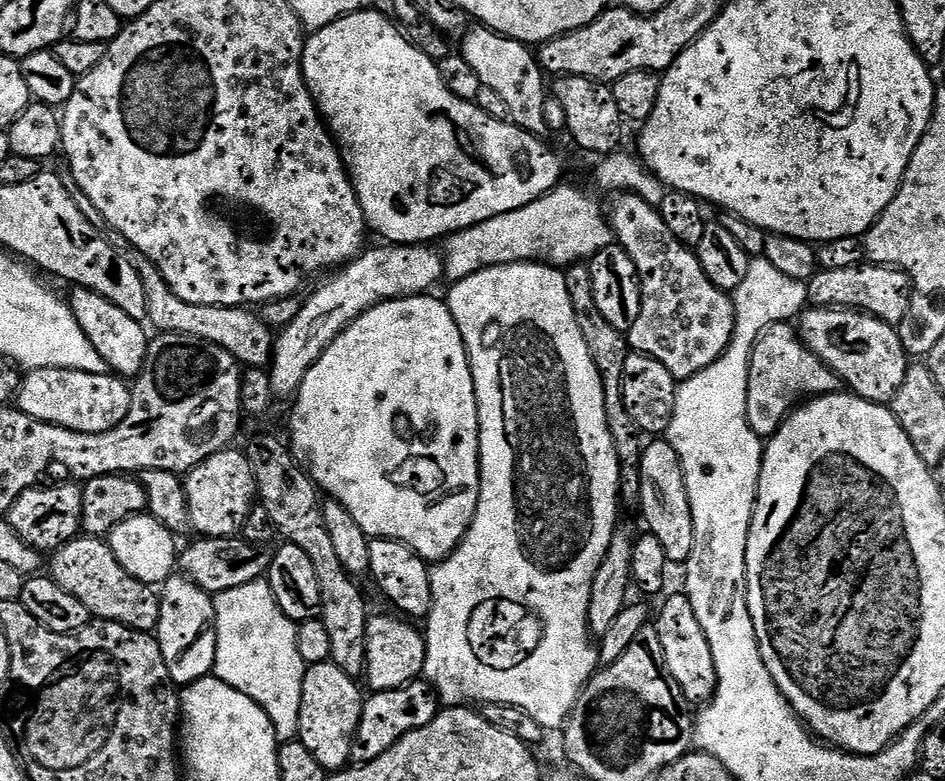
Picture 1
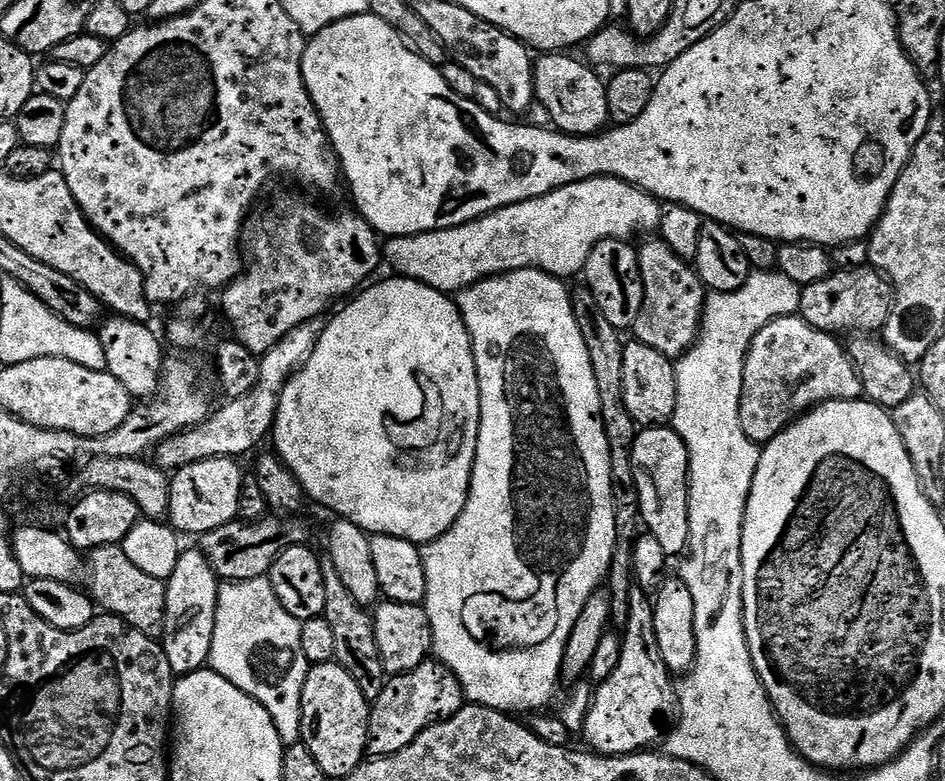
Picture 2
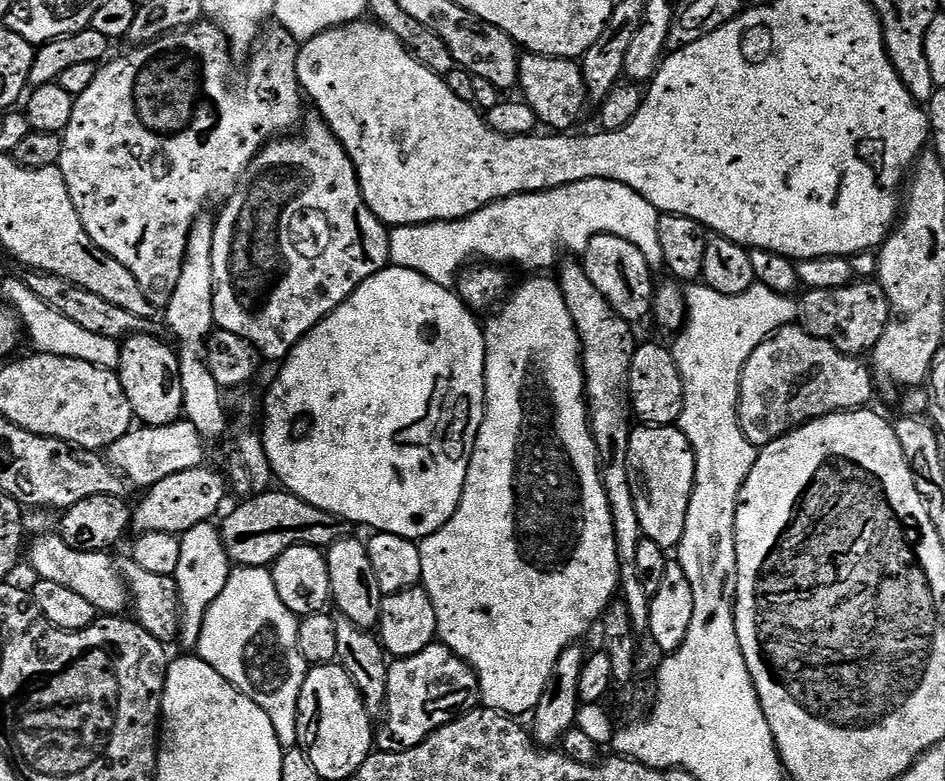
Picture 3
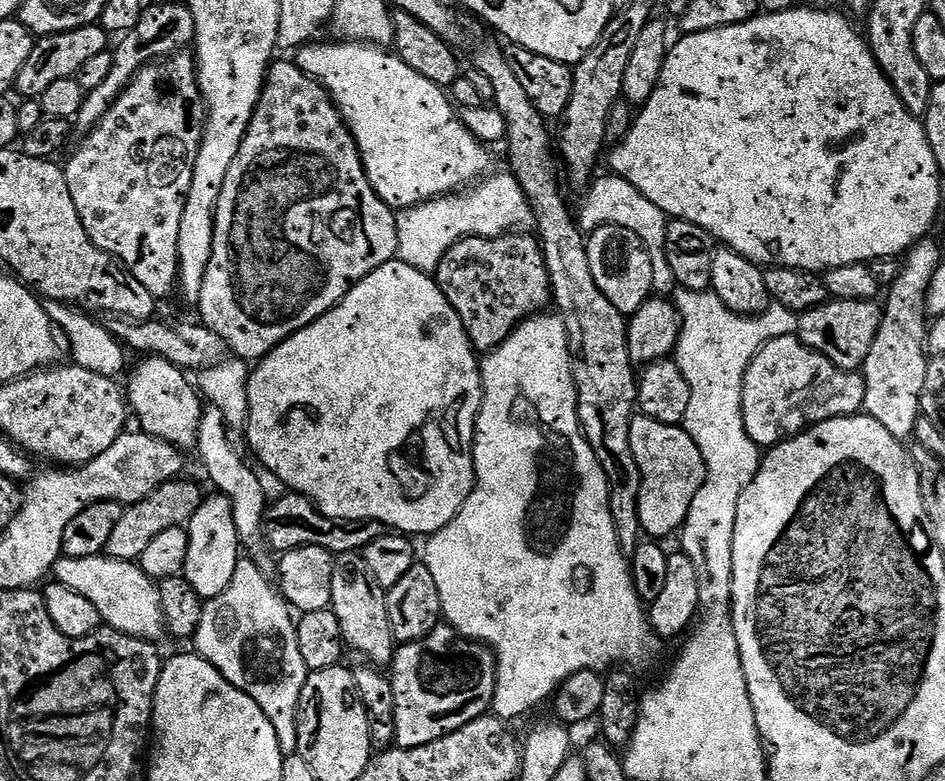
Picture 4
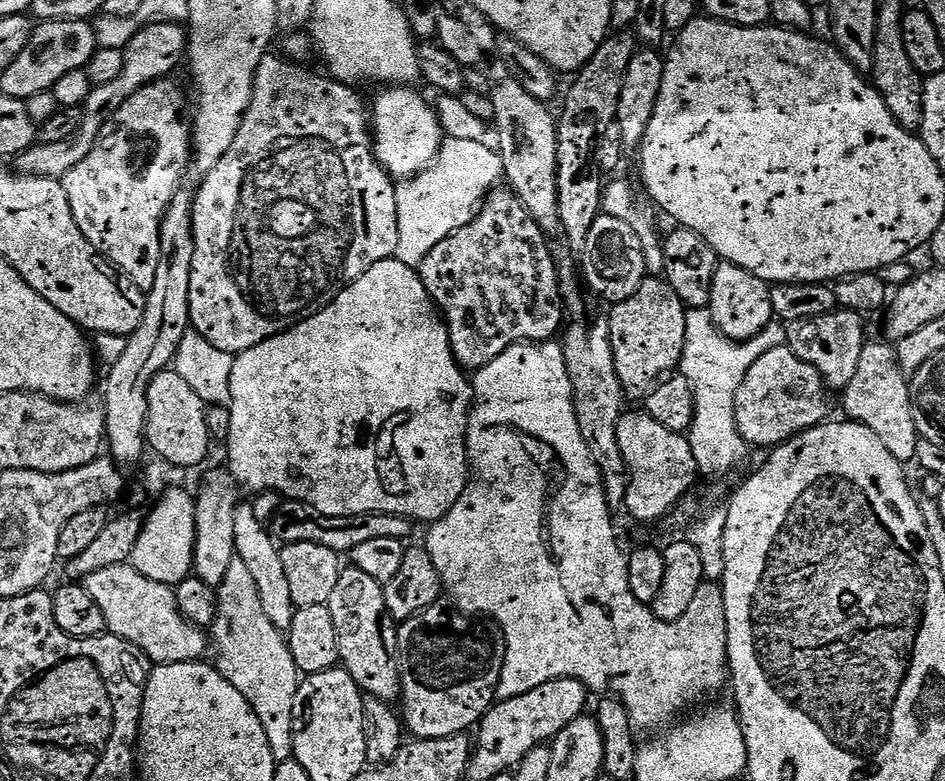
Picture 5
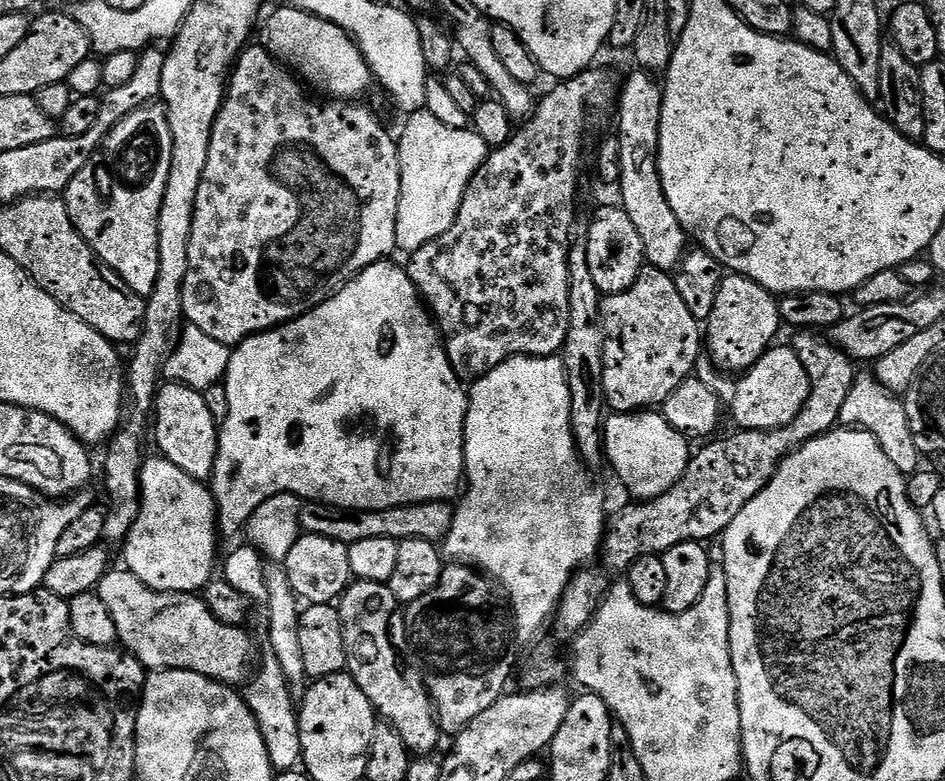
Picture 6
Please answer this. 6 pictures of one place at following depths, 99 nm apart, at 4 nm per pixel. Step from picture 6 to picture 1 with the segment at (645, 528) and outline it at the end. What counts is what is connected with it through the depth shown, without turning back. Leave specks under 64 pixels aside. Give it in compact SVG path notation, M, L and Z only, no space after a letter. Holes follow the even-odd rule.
M871 262L846 266L846 270L817 271L816 275L807 281L807 285L808 298L813 305L854 308L869 312L893 326L899 324L906 314L909 293L912 290L911 280L899 268Z

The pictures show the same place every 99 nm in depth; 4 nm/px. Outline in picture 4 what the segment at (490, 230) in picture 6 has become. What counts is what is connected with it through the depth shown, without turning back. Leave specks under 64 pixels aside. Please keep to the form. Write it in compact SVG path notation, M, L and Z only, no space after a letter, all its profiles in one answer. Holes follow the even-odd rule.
M505 234L503 236L468 236L459 240L442 258L434 273L436 284L446 294L450 306L462 318L462 326L477 353L487 354L497 348L505 338L524 320L543 313L552 300L552 287L548 281L548 271L544 252L540 249L539 239L529 234Z

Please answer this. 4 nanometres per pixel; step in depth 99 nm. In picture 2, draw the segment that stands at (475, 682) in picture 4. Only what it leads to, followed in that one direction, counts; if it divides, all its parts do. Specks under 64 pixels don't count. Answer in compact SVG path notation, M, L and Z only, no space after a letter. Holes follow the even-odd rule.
M432 658L406 674L385 679L382 694L370 704L367 755L375 758L398 754L398 750L410 746L422 730L458 714L465 703L464 691L456 675Z

